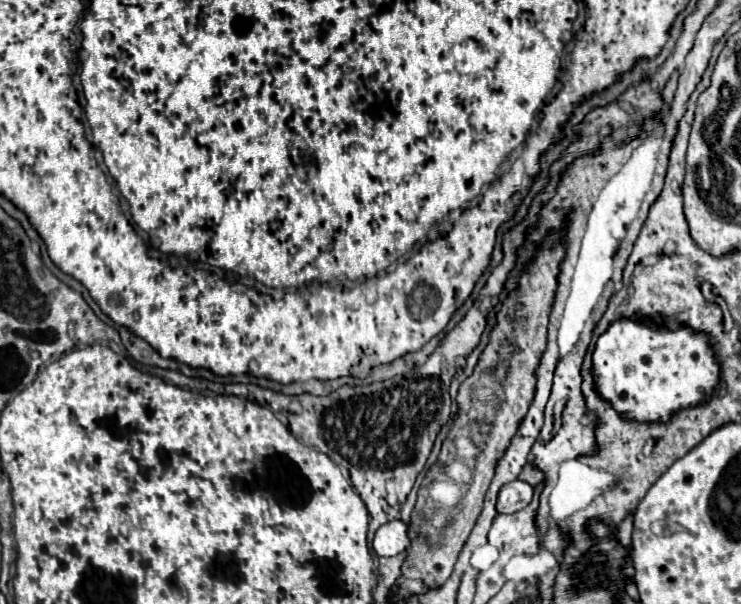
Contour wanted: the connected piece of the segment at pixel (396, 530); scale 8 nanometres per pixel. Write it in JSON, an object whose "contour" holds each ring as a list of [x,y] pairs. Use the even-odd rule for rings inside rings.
{"contour":[[[392,520],[378,528],[372,548],[378,556],[396,556],[410,546],[408,526],[402,520]]]}

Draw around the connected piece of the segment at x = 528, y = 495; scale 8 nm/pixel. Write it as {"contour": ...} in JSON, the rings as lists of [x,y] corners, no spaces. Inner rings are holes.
{"contour":[[[514,480],[506,486],[502,486],[500,494],[498,494],[498,504],[496,510],[500,514],[512,514],[518,512],[522,508],[526,508],[530,504],[534,496],[534,488],[522,480]]]}

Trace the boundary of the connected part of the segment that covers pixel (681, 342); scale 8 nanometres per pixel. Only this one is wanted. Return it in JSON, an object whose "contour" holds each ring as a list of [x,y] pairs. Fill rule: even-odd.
{"contour":[[[630,320],[614,322],[596,342],[596,350],[592,354],[592,366],[596,386],[602,398],[610,400],[614,410],[624,414],[626,418],[642,422],[654,422],[654,420],[666,422],[680,408],[692,408],[696,404],[706,402],[714,386],[718,384],[718,364],[708,344],[708,336],[696,334],[690,328],[636,324]]]}

